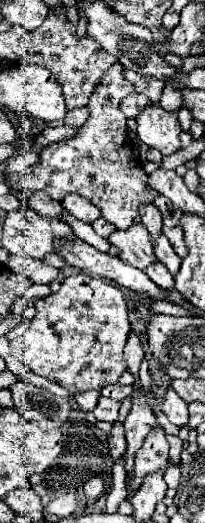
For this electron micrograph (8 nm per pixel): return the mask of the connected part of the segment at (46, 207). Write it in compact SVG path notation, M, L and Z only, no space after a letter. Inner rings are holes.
M28 194L28 200L30 200L30 208L36 210L38 214L44 214L44 216L52 216L52 218L58 218L62 206L60 202L52 202L46 194Z

